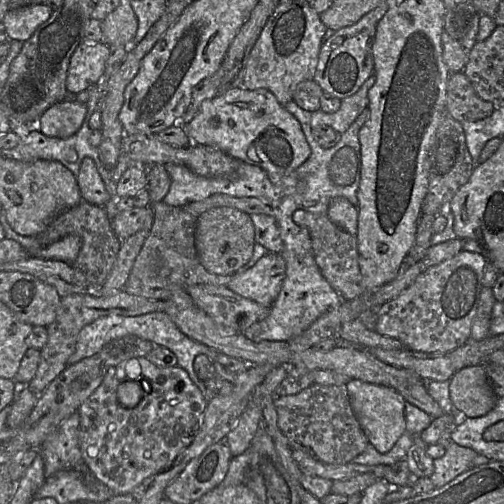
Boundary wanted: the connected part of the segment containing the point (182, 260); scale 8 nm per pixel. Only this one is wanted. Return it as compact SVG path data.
M163 200L149 206L154 212L154 221L123 290L150 300L167 300L171 294L171 283L183 288L196 284L227 286L232 275L210 273L200 263L195 247L198 217L188 213L184 207L170 206Z

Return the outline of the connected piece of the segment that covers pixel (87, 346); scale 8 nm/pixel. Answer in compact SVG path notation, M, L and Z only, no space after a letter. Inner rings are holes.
M156 311L139 316L110 314L99 317L81 329L77 338L75 351L67 360L67 365L69 366L75 364L84 358L96 354L108 342L126 335L135 335L152 342L155 346L164 346L168 348L176 356L177 365L188 373L192 382L200 389L207 400L209 401L212 397L215 397L206 391L204 382L197 377L193 364L196 356L199 354L205 354L210 358L210 361L214 365L220 351L193 340L185 335L165 312Z

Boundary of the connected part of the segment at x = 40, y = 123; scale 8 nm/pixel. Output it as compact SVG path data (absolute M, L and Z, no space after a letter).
M69 96L48 108L37 120L35 128L46 136L68 138L81 128L86 113L86 104Z

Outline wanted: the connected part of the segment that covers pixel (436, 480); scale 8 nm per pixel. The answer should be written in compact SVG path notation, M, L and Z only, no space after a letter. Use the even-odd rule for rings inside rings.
M451 442L445 447L445 454L441 458L433 459L434 471L429 479L435 488L440 488L473 468L476 456L476 451Z

